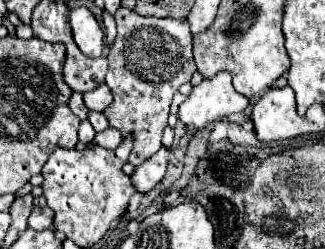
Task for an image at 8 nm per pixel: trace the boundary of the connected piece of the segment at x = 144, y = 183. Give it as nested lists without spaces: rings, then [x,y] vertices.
[[[161,146],[157,154],[153,154],[151,158],[147,158],[143,164],[139,164],[131,176],[131,180],[135,182],[139,192],[149,192],[151,188],[155,188],[167,170],[167,162],[169,162],[169,148]]]

